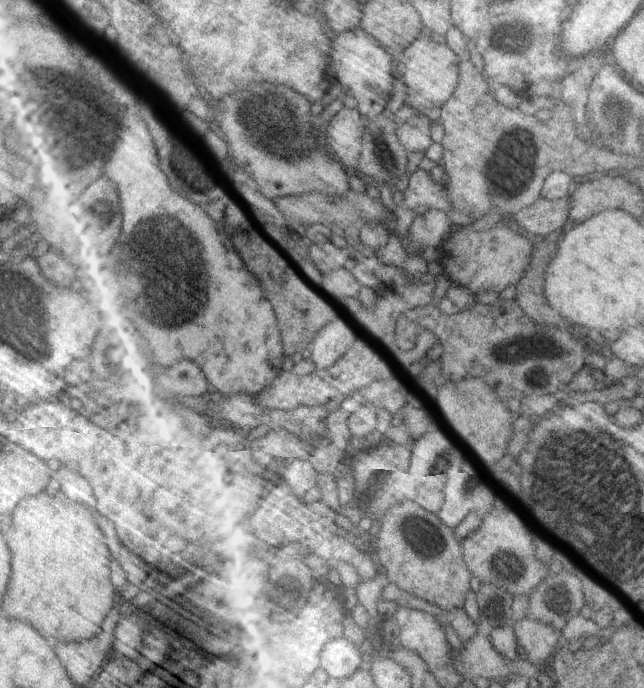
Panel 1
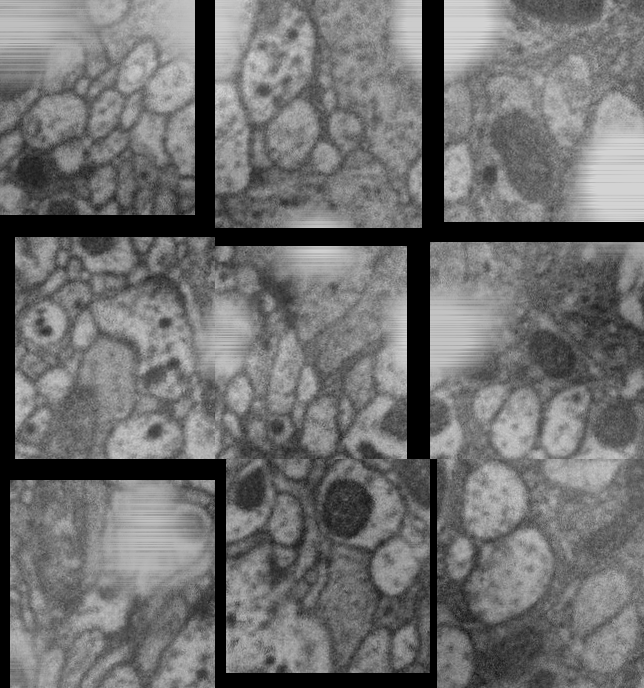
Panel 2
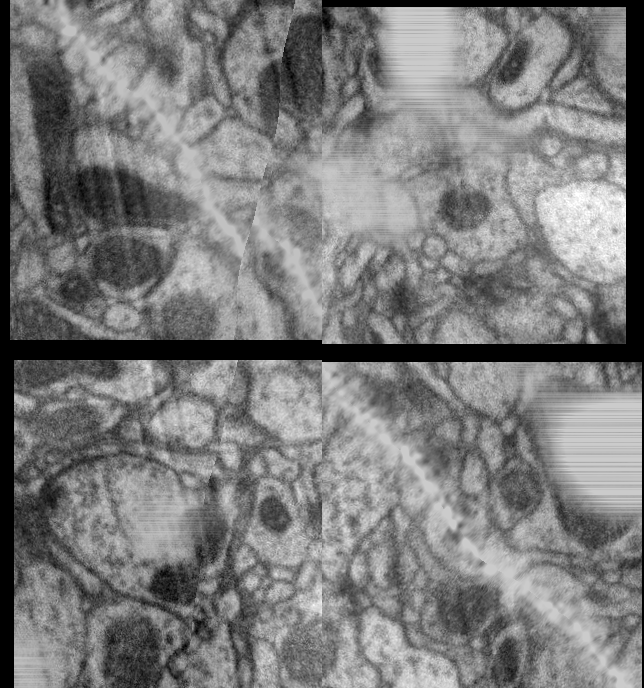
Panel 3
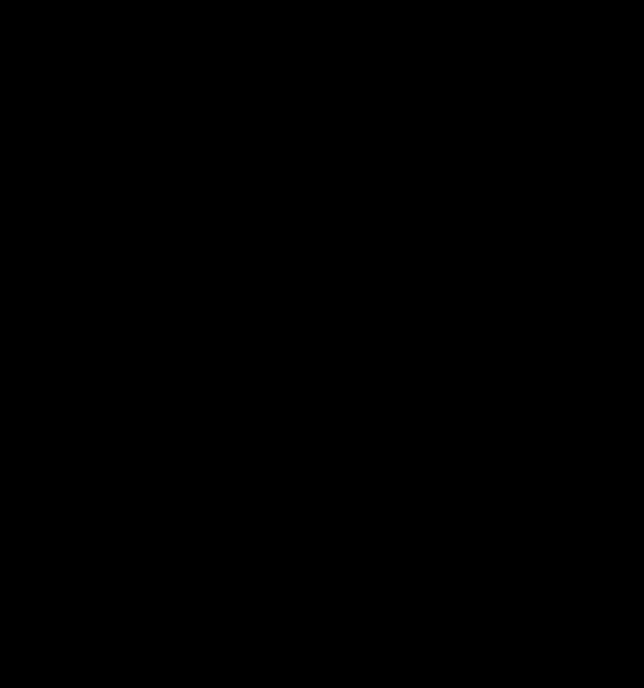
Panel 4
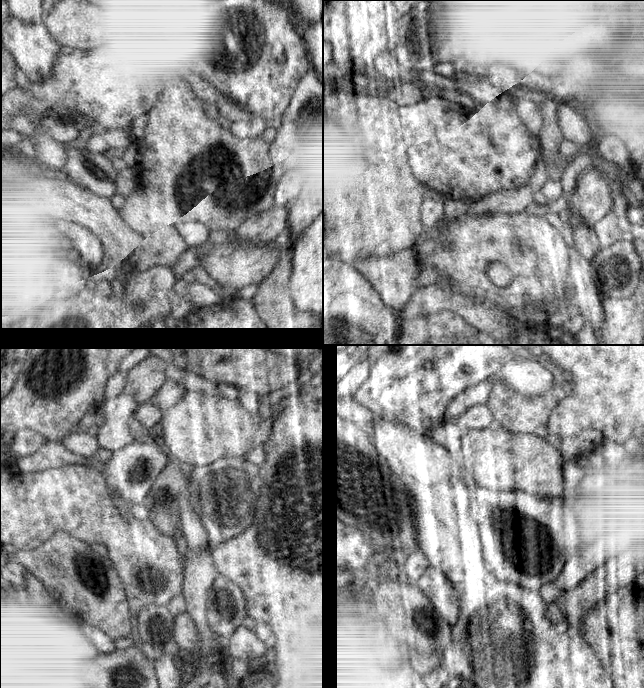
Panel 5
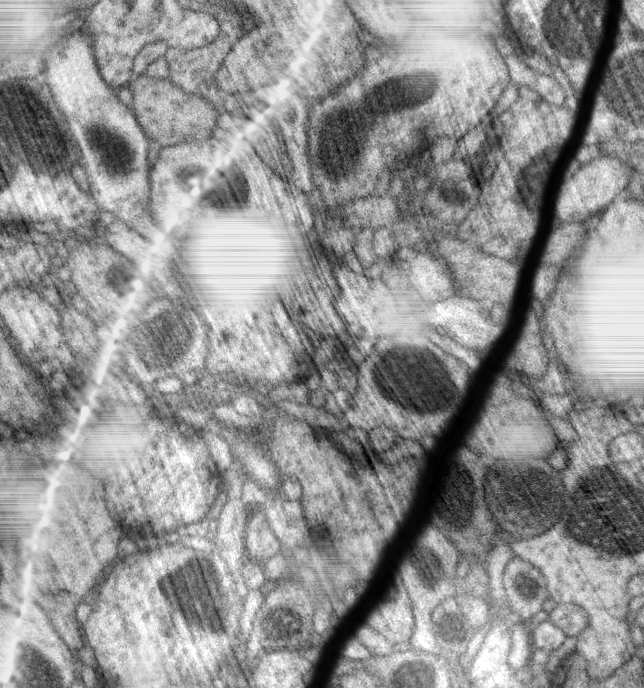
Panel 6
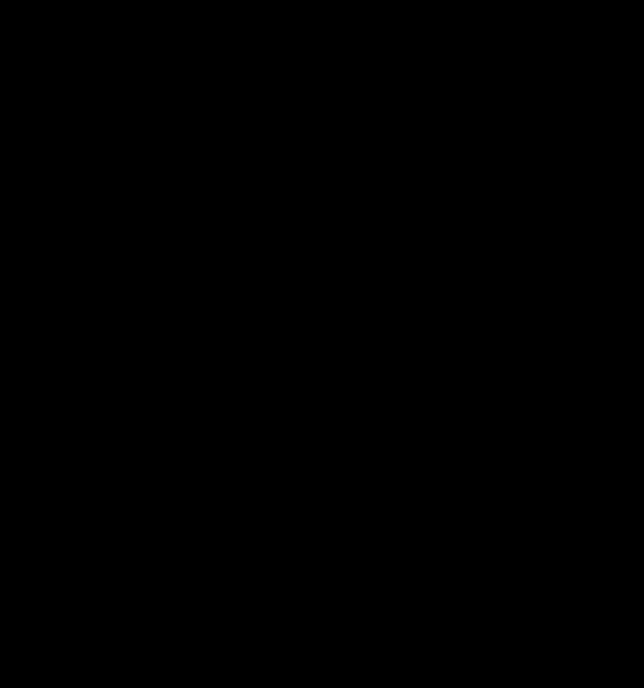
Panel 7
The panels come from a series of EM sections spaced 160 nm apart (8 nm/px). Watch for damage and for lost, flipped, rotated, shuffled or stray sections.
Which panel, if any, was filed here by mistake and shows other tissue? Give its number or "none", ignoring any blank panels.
2

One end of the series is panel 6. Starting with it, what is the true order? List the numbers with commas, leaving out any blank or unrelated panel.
6, 5, 1, 3

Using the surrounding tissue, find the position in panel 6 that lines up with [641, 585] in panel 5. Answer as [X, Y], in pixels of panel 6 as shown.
[323, 237]

